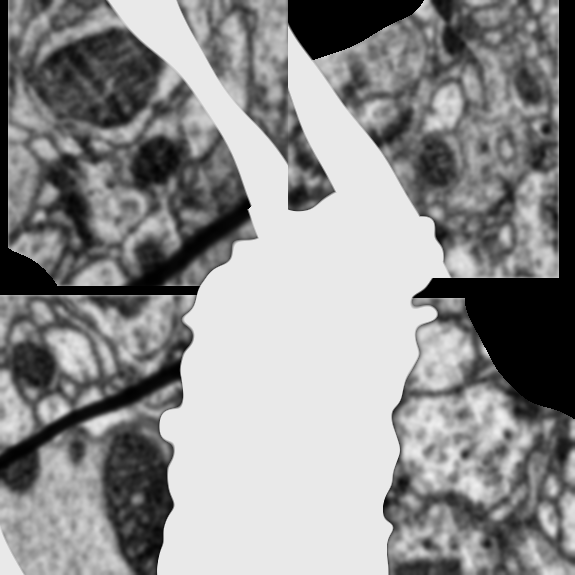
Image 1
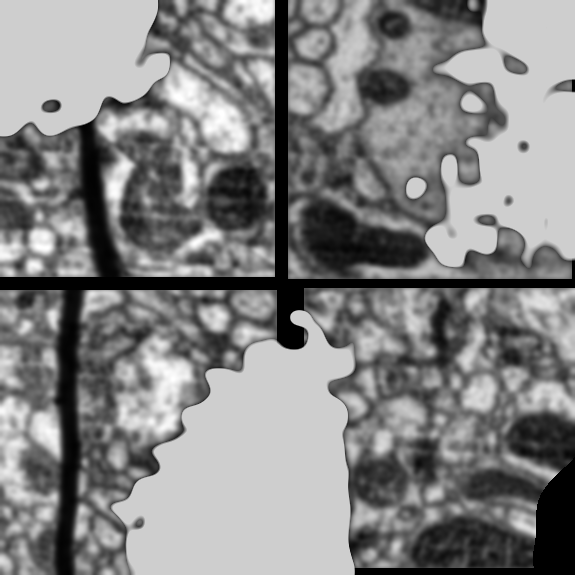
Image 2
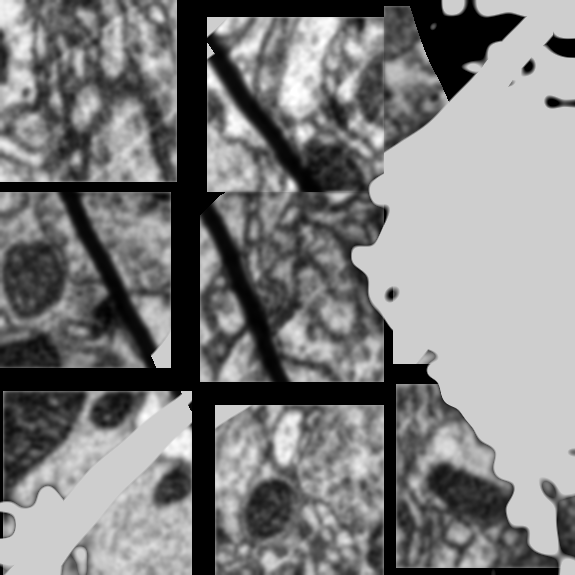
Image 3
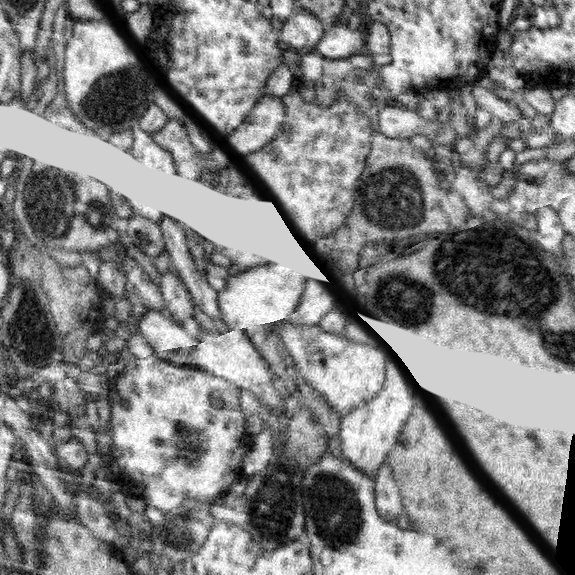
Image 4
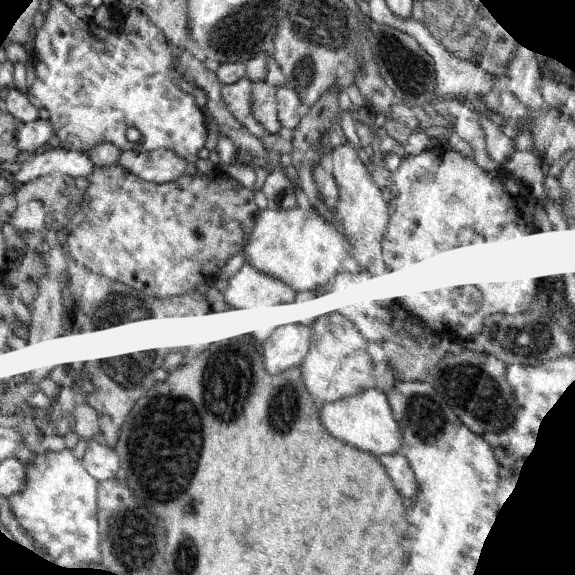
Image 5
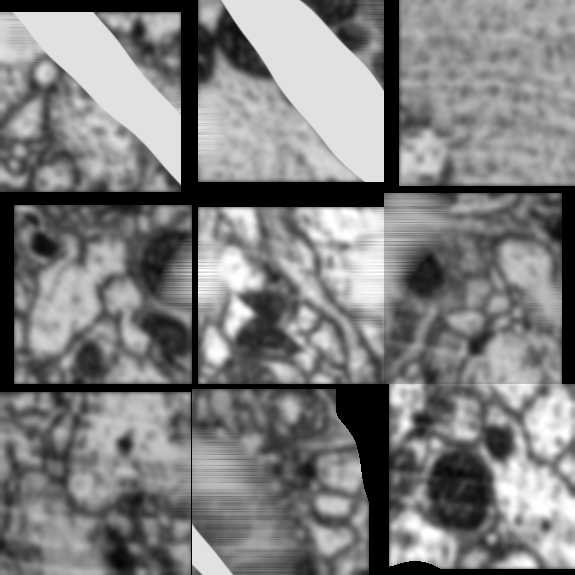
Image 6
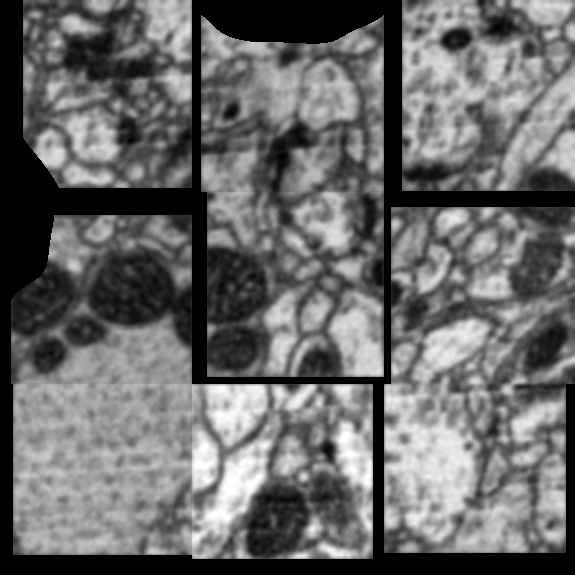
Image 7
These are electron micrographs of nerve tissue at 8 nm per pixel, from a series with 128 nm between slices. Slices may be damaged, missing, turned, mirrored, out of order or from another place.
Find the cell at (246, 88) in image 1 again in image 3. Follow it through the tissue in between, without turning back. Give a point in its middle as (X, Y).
(300, 92)

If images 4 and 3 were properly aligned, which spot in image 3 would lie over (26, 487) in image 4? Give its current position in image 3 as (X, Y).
(143, 28)

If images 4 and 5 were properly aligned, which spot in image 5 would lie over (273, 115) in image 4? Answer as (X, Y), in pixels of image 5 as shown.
(116, 172)

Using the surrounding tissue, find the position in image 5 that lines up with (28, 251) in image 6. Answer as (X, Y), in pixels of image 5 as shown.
(299, 178)

